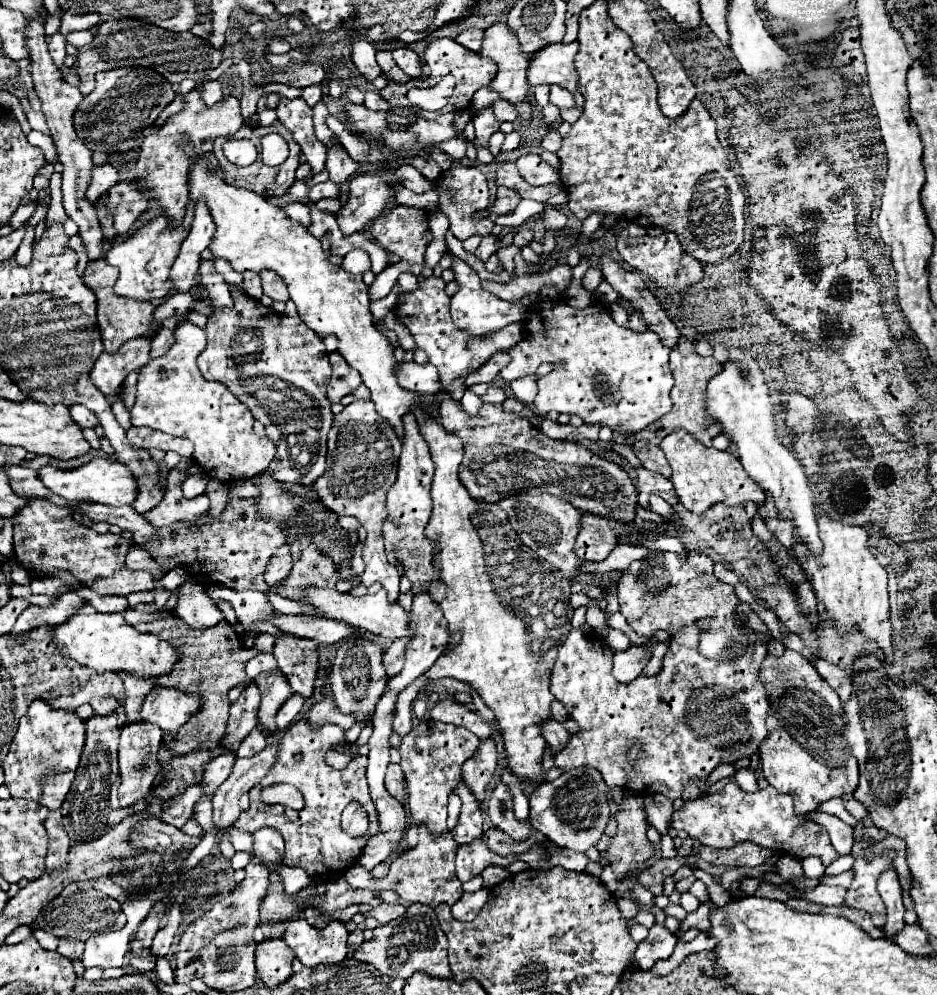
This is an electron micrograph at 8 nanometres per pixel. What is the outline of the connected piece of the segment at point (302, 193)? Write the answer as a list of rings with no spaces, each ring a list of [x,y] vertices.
[[[312,173],[311,176],[308,176],[305,180],[299,181],[296,180],[294,184],[291,186],[289,189],[289,193],[295,196],[295,198],[299,201],[301,201],[304,198],[308,197],[308,186],[307,186],[307,181],[309,181],[314,174]]]

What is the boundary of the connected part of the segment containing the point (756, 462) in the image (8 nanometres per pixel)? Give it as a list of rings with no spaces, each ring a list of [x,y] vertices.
[[[729,348],[731,362],[723,364],[723,372],[709,382],[707,390],[707,412],[721,422],[723,434],[733,436],[737,456],[747,474],[769,492],[775,500],[775,508],[783,520],[791,520],[797,540],[801,540],[813,556],[821,554],[821,538],[817,530],[815,502],[809,488],[803,464],[787,450],[775,434],[775,416],[771,408],[771,394],[763,380],[763,372],[751,354],[741,348]]]

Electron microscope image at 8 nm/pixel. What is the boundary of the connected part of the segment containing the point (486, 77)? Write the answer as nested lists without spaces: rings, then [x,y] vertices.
[[[451,38],[435,40],[435,42],[427,48],[423,60],[425,60],[425,64],[431,68],[431,78],[437,78],[437,80],[439,80],[439,78],[451,74],[451,76],[455,76],[455,80],[457,80],[457,86],[455,86],[455,92],[453,92],[449,104],[447,104],[443,110],[439,110],[439,112],[461,112],[461,110],[469,108],[473,94],[475,94],[479,88],[489,86],[489,82],[495,78],[495,72],[497,72],[497,66],[495,66],[495,62],[493,62],[491,58],[483,58],[483,56],[479,56],[479,54],[475,54],[475,52],[469,52],[467,48],[463,48],[461,44],[457,44],[457,42],[451,40]]]

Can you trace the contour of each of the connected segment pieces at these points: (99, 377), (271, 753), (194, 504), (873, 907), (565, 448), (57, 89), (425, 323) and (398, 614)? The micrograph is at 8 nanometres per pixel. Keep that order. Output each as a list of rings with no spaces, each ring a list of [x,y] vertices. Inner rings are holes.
[[[135,338],[125,342],[115,354],[103,352],[95,366],[91,368],[91,382],[105,394],[115,394],[129,372],[143,368],[149,362],[151,340],[149,338]]]
[[[279,744],[267,746],[251,758],[237,758],[229,778],[217,788],[213,796],[213,826],[217,832],[233,826],[239,818],[239,796],[249,792],[275,764]]]
[[[193,460],[191,463],[190,469],[186,472],[179,472],[179,470],[169,472],[169,486],[165,498],[143,516],[149,524],[161,528],[161,526],[171,526],[175,522],[193,522],[201,518],[203,512],[209,510],[209,499],[206,495],[197,496],[193,500],[187,500],[183,496],[181,490],[183,480],[189,475],[204,473],[198,463]]]
[[[895,852],[875,854],[871,858],[871,862],[865,858],[857,858],[855,860],[855,878],[845,896],[845,904],[851,908],[869,912],[873,916],[873,924],[877,928],[885,926],[885,906],[883,906],[883,900],[879,898],[875,884],[877,884],[879,874],[893,864],[893,856],[895,856]]]
[[[447,398],[439,404],[439,422],[447,432],[463,440],[465,458],[459,468],[459,480],[475,500],[499,502],[511,494],[547,492],[607,520],[623,524],[635,520],[637,488],[619,464],[597,456],[581,444],[551,440],[531,428],[519,414],[505,412],[503,404],[483,404],[475,416],[469,416],[459,402]]]
[[[27,20],[27,50],[29,50],[29,72],[33,78],[33,86],[35,92],[41,98],[41,110],[47,118],[47,126],[51,132],[51,138],[55,142],[57,154],[59,154],[59,162],[65,166],[63,168],[63,206],[67,216],[79,226],[79,236],[85,244],[87,250],[87,258],[89,262],[95,262],[99,258],[103,258],[103,232],[97,220],[97,212],[93,208],[93,204],[87,200],[85,192],[91,184],[91,170],[93,170],[93,162],[91,162],[91,150],[77,138],[77,132],[73,128],[73,114],[77,104],[83,100],[79,88],[73,88],[71,84],[65,82],[61,70],[53,64],[49,50],[47,50],[47,40],[45,40],[45,22],[31,22]]]
[[[429,276],[425,280],[419,280],[417,288],[413,292],[399,290],[399,300],[395,304],[395,316],[409,328],[409,332],[415,338],[417,348],[425,350],[429,354],[429,362],[439,370],[441,384],[447,386],[453,380],[465,378],[469,372],[477,370],[481,364],[485,364],[497,350],[507,350],[523,340],[523,324],[511,324],[503,330],[497,330],[489,340],[481,340],[479,336],[469,336],[465,330],[459,330],[449,312],[451,296],[445,292],[445,280],[437,276]]]
[[[309,588],[307,590],[307,600],[309,600],[309,604],[313,604],[319,610],[321,616],[347,622],[351,626],[357,626],[357,628],[363,628],[367,632],[379,634],[383,638],[397,640],[397,638],[405,638],[409,634],[407,612],[399,604],[389,604],[385,590],[379,590],[377,594],[365,594],[365,596],[357,598],[357,596],[351,596],[351,594],[339,594],[337,590],[329,590],[329,588],[325,588],[325,590]]]

